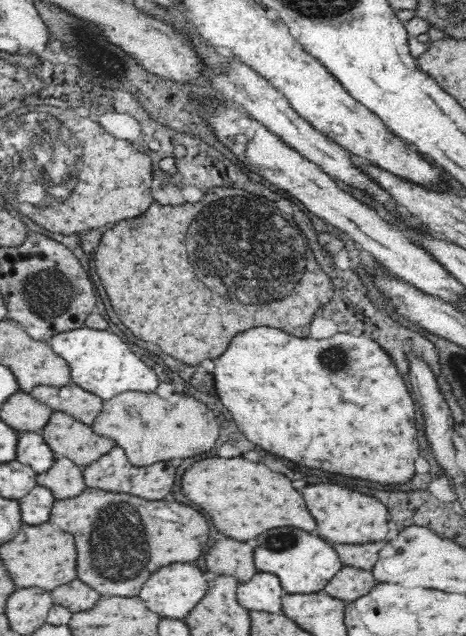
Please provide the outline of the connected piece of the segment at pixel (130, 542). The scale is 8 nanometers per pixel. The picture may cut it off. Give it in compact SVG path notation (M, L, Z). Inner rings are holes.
M88 487L76 497L56 500L49 521L74 533L78 549L78 577L100 595L134 597L144 581L164 565L188 563L202 555L208 523L196 509L170 501L144 501L128 493Z

